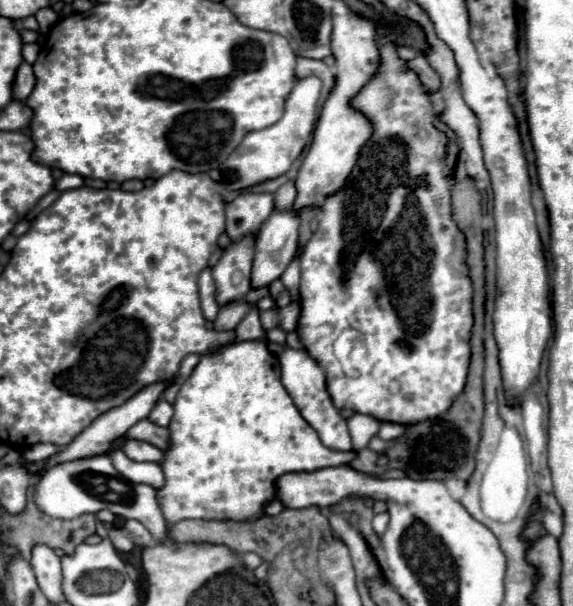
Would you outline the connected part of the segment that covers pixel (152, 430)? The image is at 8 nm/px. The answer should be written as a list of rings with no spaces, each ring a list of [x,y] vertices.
[[[140,420],[138,424],[134,424],[128,432],[126,438],[134,438],[134,440],[144,440],[160,450],[164,450],[164,446],[168,446],[168,428],[156,426],[150,420]]]

